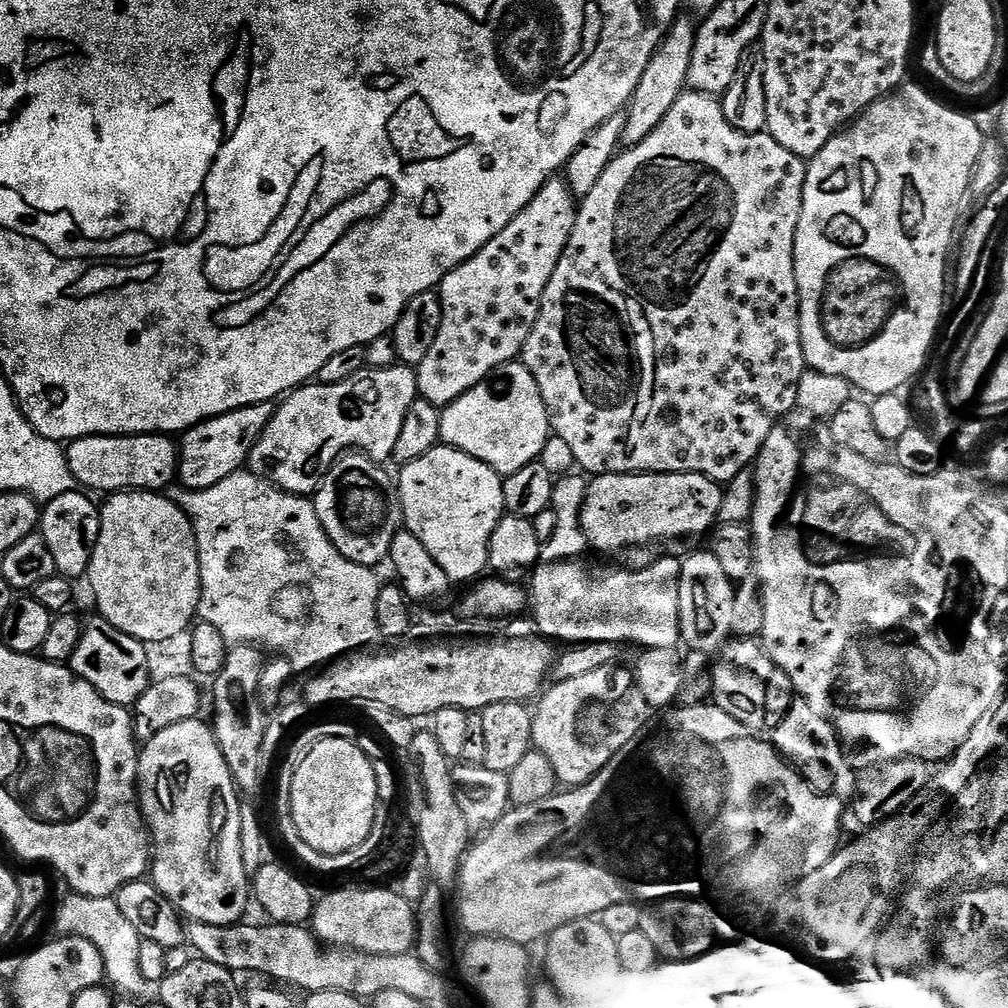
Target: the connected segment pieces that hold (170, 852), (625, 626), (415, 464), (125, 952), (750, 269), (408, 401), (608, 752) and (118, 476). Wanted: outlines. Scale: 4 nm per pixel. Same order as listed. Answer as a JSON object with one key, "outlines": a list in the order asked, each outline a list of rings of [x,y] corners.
{"outlines":[[[[203,719],[183,720],[143,741],[136,762],[136,795],[150,837],[150,880],[188,920],[214,926],[238,924],[250,904],[250,877],[240,862],[241,797],[211,727]]],[[[675,555],[671,556],[663,556],[661,560],[656,560],[650,566],[646,566],[645,568],[638,568],[635,570],[616,570],[620,572],[604,572],[601,576],[595,576],[594,573],[591,572],[590,569],[587,568],[584,564],[579,564],[576,560],[556,560],[553,564],[547,564],[547,562],[541,562],[536,565],[535,568],[531,569],[530,577],[532,576],[532,581],[529,584],[526,584],[526,600],[530,605],[530,612],[532,608],[532,616],[531,619],[534,621],[534,627],[537,632],[540,633],[541,636],[544,637],[545,640],[549,642],[557,642],[556,640],[561,640],[564,643],[564,646],[575,646],[578,644],[589,644],[590,642],[610,642],[611,644],[623,644],[625,646],[631,646],[631,644],[637,644],[637,649],[647,650],[649,648],[676,648],[677,645],[681,643],[680,639],[680,619],[678,618],[678,582],[680,581],[680,565],[681,561],[677,559]]],[[[447,446],[431,448],[399,471],[400,481],[395,481],[394,488],[400,491],[403,527],[430,550],[430,558],[454,582],[472,582],[483,577],[494,526],[506,512],[500,473],[486,466],[486,462],[478,462],[478,458]]],[[[68,894],[56,912],[56,928],[57,933],[81,936],[95,946],[98,954],[102,954],[104,974],[107,983],[113,989],[121,988],[128,996],[144,996],[150,992],[150,985],[146,982],[146,978],[142,978],[142,970],[138,970],[140,935],[138,930],[134,930],[134,926],[130,926],[130,922],[126,922],[122,910],[118,910],[115,899],[106,896],[90,898]]],[[[685,90],[680,97],[670,106],[670,110],[654,126],[648,136],[642,138],[636,144],[617,151],[594,186],[579,201],[576,210],[576,219],[572,222],[568,240],[565,243],[558,262],[550,274],[550,282],[546,282],[544,293],[540,296],[540,303],[536,309],[536,315],[531,321],[524,338],[522,349],[522,363],[528,367],[530,374],[534,376],[534,382],[538,384],[538,390],[542,394],[542,402],[548,411],[548,422],[551,431],[574,453],[577,465],[585,473],[605,476],[615,472],[693,472],[702,474],[706,478],[716,481],[721,486],[727,486],[738,473],[747,469],[759,455],[760,447],[764,444],[772,428],[777,427],[778,422],[783,421],[796,408],[798,398],[798,378],[806,371],[804,363],[804,351],[802,350],[802,338],[800,337],[800,299],[798,298],[798,278],[794,274],[794,238],[796,226],[800,217],[802,194],[804,193],[804,173],[806,160],[803,156],[795,156],[786,150],[768,131],[744,132],[726,122],[726,114],[722,110],[720,100],[713,93]]],[[[399,362],[385,368],[361,367],[360,371],[350,378],[333,384],[308,382],[301,387],[293,388],[275,405],[268,424],[260,431],[256,443],[249,449],[247,471],[262,477],[263,480],[269,480],[275,488],[280,488],[284,492],[308,494],[314,488],[312,475],[320,464],[320,455],[327,448],[344,448],[347,444],[353,444],[356,447],[353,449],[359,450],[363,455],[371,456],[377,462],[384,462],[384,459],[387,461],[392,455],[394,442],[401,433],[406,410],[417,399],[415,371],[409,365]]],[[[624,667],[593,670],[578,678],[561,680],[539,697],[540,705],[535,705],[532,718],[532,742],[535,751],[550,758],[561,785],[590,783],[643,730],[650,709],[633,669]]],[[[150,432],[141,436],[83,436],[67,445],[66,455],[77,485],[89,493],[164,490],[178,472],[178,444],[172,440],[171,435]]]]}

